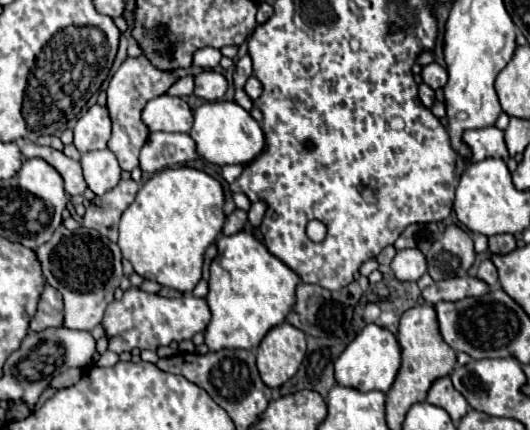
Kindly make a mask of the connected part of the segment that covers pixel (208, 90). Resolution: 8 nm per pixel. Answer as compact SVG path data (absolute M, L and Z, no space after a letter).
M203 70L199 74L195 74L195 90L193 94L197 98L203 100L221 100L227 92L227 80L223 74L215 72L215 70Z

